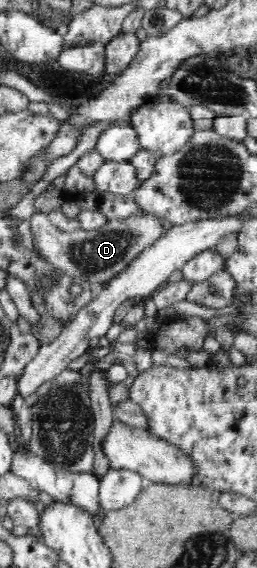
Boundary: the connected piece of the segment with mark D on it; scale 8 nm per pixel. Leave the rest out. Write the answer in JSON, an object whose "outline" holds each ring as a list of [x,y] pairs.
{"outline":[[[139,207],[139,210],[122,219],[111,219],[103,228],[97,230],[79,229],[75,232],[63,232],[50,223],[47,213],[34,210],[30,218],[35,247],[49,263],[63,269],[78,279],[106,284],[125,270],[143,250],[147,250],[155,240],[171,230],[173,221]]]}

